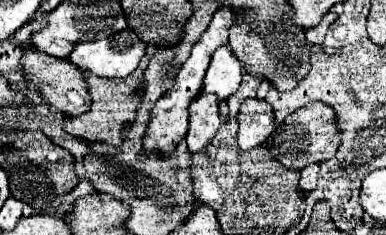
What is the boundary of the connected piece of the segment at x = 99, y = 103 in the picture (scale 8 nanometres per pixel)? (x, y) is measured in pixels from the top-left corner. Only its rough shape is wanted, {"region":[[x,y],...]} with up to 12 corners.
{"region":[[143,56],[127,78],[83,72],[91,110],[65,116],[65,132],[119,146],[145,92]]}

